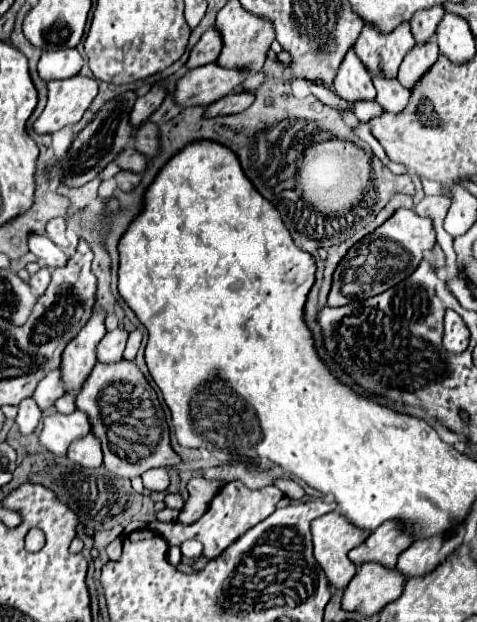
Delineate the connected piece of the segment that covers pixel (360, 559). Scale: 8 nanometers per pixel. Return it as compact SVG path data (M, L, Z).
M397 522L381 524L361 546L349 552L349 560L359 568L365 562L377 562L385 568L395 568L397 556L411 546L413 538L405 534Z

